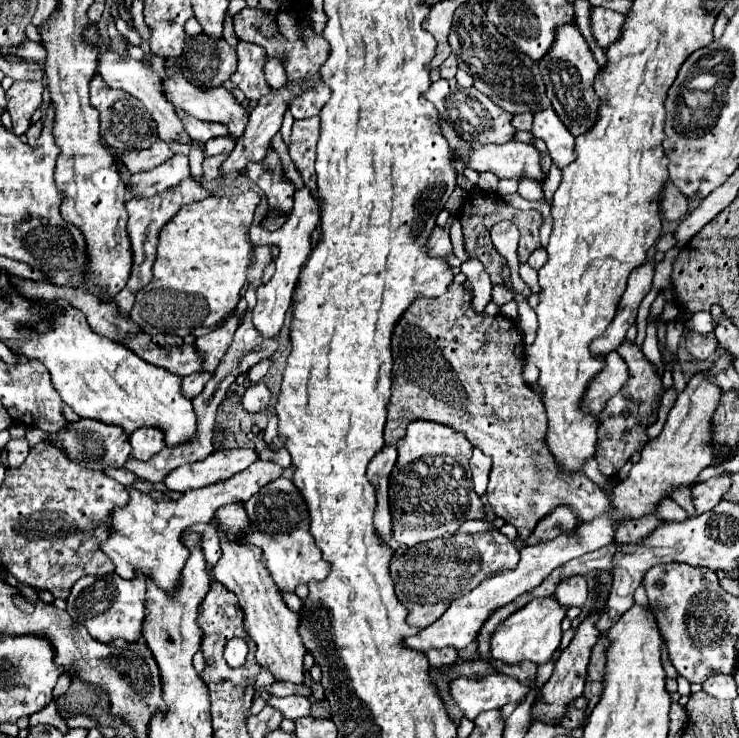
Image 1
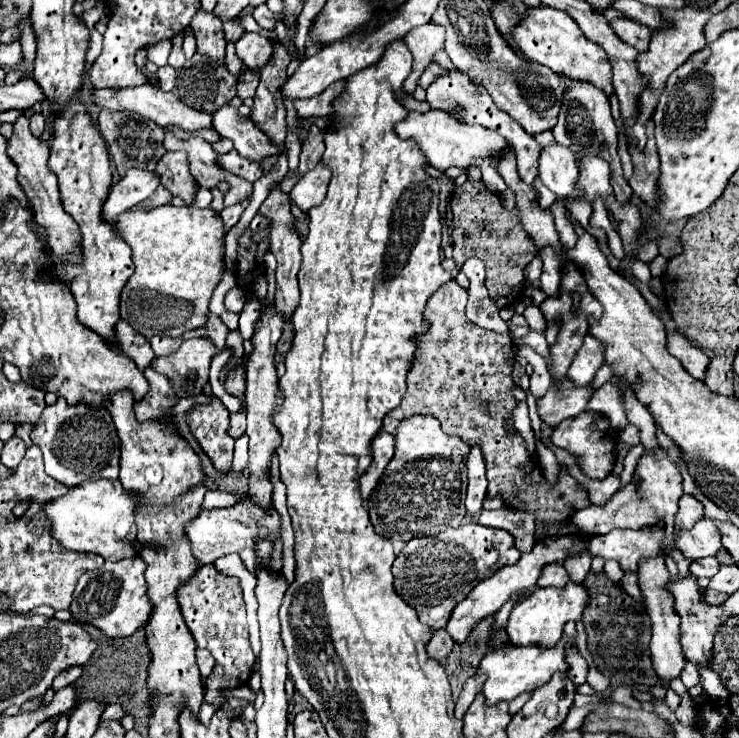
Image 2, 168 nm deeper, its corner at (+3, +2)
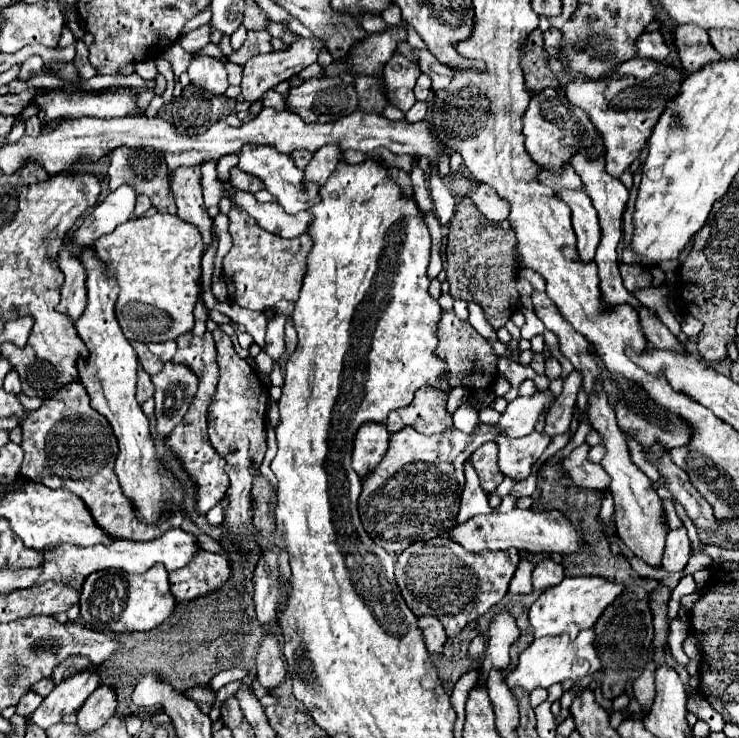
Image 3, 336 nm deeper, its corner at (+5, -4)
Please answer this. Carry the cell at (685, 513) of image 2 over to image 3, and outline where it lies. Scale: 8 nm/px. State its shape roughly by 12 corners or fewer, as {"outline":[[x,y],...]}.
{"outline":[[685,525],[667,533],[661,567],[681,571],[691,557]]}

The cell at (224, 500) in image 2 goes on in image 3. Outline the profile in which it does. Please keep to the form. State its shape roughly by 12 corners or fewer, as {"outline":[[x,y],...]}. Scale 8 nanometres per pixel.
{"outline":[[81,383],[29,411],[19,475],[87,503],[115,539],[185,519],[135,519],[113,473],[117,439]]}

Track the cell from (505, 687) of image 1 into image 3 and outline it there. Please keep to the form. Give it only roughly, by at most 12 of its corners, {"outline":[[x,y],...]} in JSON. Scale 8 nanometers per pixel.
{"outline":[[593,629],[577,639],[535,639],[509,689],[551,687],[599,669]]}

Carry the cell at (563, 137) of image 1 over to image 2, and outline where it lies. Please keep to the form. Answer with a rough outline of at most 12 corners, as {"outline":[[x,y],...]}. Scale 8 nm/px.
{"outline":[[543,149],[539,179],[557,197],[581,197],[573,153]]}

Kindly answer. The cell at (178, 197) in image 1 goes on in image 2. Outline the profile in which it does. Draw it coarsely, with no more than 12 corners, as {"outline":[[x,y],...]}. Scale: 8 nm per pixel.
{"outline":[[159,185],[153,197],[145,199],[135,209],[153,209],[165,205],[173,195]]}

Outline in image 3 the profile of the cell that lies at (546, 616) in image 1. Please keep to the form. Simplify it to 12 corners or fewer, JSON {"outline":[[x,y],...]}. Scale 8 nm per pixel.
{"outline":[[565,577],[529,607],[535,639],[593,627],[623,591]]}

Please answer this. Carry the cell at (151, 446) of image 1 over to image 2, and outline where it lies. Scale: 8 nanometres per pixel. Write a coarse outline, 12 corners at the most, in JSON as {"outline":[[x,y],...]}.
{"outline":[[151,367],[149,393],[135,403],[139,421],[167,417],[177,403],[171,383]]}

